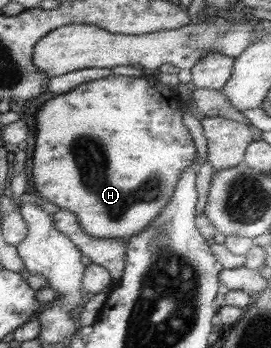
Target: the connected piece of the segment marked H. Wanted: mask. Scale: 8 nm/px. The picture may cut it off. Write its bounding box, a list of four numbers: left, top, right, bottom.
[34,74,196,241]

